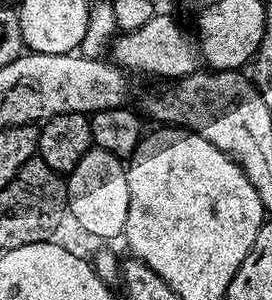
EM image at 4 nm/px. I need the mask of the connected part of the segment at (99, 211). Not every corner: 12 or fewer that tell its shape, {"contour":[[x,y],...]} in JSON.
{"contour":[[88,150],[67,175],[68,214],[119,239],[130,188],[125,163]]}

